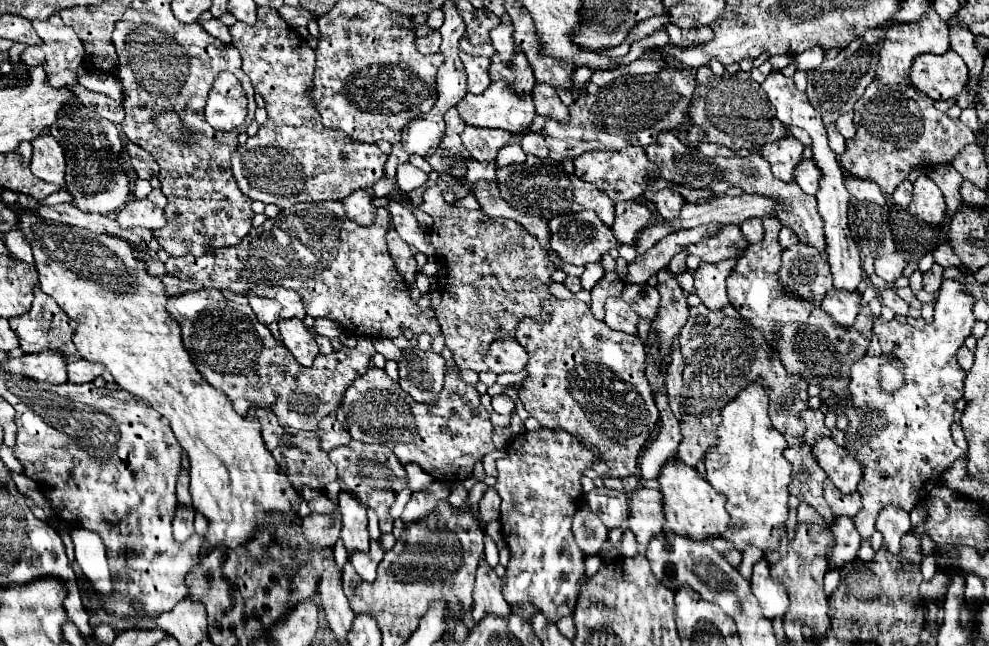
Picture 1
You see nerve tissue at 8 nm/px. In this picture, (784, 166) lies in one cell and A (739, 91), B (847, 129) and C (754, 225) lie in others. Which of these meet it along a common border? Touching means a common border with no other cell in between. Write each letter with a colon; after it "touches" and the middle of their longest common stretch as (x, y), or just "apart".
A: touches (773, 142)
B: apart
C: apart

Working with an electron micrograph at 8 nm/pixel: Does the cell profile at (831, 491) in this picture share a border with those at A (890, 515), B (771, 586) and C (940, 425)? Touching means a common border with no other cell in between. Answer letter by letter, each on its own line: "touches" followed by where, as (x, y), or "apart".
A: apart
B: apart
C: touches (861, 502)

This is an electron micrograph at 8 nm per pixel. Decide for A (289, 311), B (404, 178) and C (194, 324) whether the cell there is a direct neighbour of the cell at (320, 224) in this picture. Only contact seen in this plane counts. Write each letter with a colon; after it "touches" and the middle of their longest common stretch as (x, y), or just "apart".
A: touches (286, 288)
B: apart
C: touches (210, 288)

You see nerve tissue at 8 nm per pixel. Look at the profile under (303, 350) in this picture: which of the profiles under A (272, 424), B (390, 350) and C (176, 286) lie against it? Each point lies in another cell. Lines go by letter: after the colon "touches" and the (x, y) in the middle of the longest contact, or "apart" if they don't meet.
A: apart
B: apart
C: apart

